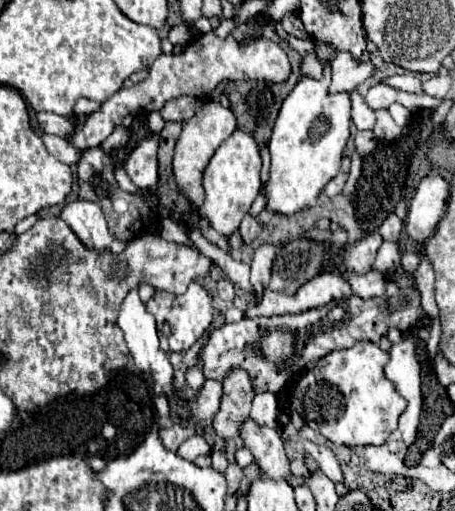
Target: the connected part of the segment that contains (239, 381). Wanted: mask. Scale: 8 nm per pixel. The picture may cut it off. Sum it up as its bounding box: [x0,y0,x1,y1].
[212,370,256,440]

